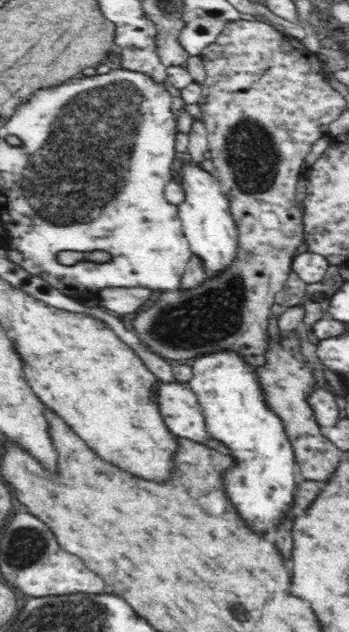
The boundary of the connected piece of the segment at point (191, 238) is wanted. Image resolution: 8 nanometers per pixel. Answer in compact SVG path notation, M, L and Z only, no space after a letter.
M188 162L182 169L182 187L185 198L177 204L184 236L190 250L200 257L206 276L215 276L223 272L233 262L237 253L237 225L229 210L228 198L223 194L219 181L206 172L200 164Z

